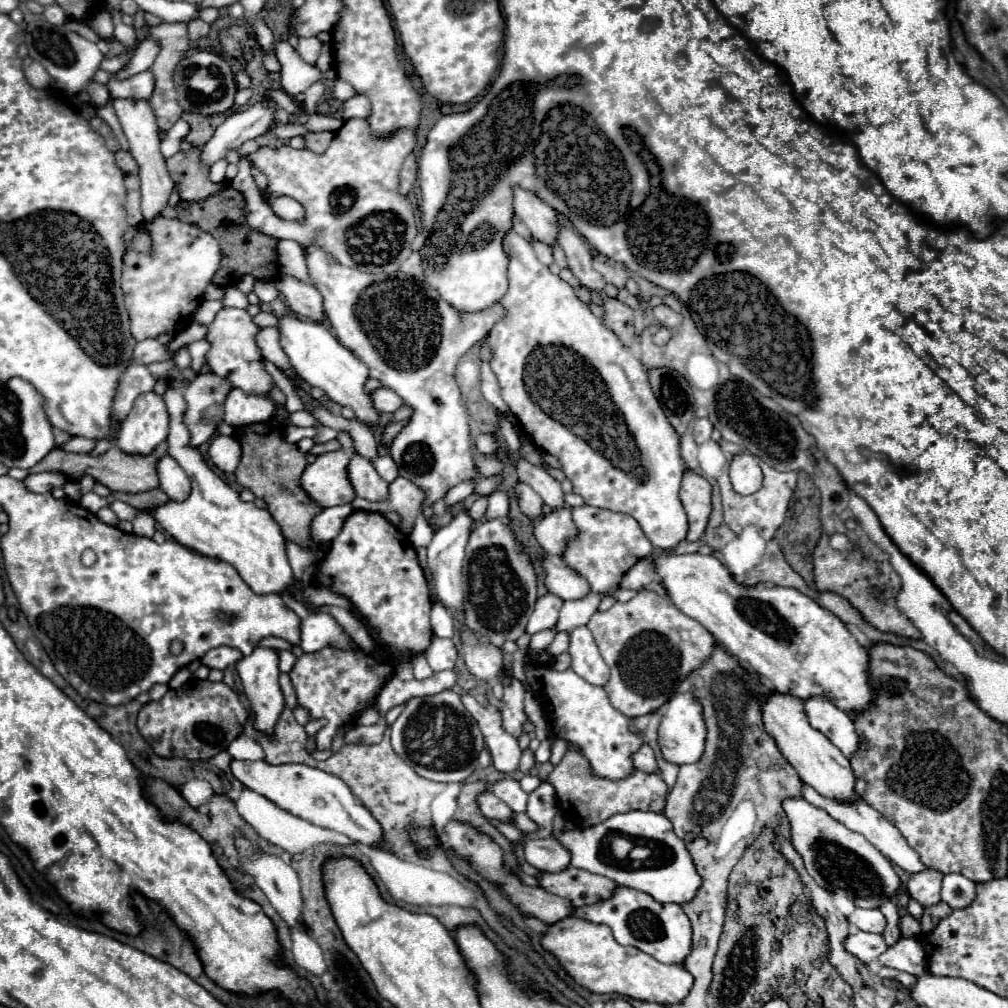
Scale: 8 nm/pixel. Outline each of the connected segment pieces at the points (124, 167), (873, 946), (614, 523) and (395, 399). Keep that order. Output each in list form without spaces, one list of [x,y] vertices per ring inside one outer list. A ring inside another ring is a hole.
[[[119,150],[119,152],[115,154],[115,160],[117,160],[117,166],[121,168],[121,172],[123,172],[125,176],[137,178],[137,164],[135,164],[135,160],[131,158],[131,154],[129,154],[129,152]]]
[[[869,932],[849,934],[843,940],[843,946],[849,954],[859,958],[863,964],[873,962],[875,958],[879,958],[887,950],[887,944],[885,944],[883,936],[881,934],[869,934]]]
[[[581,506],[573,508],[573,522],[579,534],[573,536],[573,540],[565,542],[561,558],[567,562],[569,568],[579,572],[589,582],[593,594],[613,596],[621,588],[623,574],[633,564],[637,564],[639,558],[645,558],[647,554],[653,552],[651,542],[645,538],[635,518],[631,518],[629,514],[601,510],[593,506]]]
[[[377,388],[377,392],[371,392],[371,400],[379,412],[387,412],[387,414],[403,406],[401,398],[393,390],[387,390],[387,388]]]

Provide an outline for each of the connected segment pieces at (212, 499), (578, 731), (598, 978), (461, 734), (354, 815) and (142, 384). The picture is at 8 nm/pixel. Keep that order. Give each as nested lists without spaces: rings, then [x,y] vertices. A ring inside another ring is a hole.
[[[169,386],[167,392],[163,394],[163,400],[167,404],[167,412],[169,412],[169,420],[171,420],[171,430],[169,430],[169,436],[167,436],[167,442],[169,442],[169,454],[179,462],[179,466],[187,472],[187,476],[191,478],[191,494],[187,500],[183,502],[175,502],[175,500],[167,500],[165,504],[159,504],[159,506],[153,506],[153,508],[147,508],[145,512],[149,512],[155,522],[169,534],[173,536],[179,544],[203,554],[203,556],[211,556],[211,558],[219,558],[219,560],[225,560],[229,562],[237,572],[239,576],[243,578],[243,582],[257,594],[279,594],[279,592],[287,592],[287,586],[293,584],[293,572],[291,572],[291,566],[287,562],[287,556],[285,556],[285,538],[279,530],[279,526],[275,524],[275,520],[271,518],[271,514],[267,510],[261,510],[257,508],[253,502],[241,502],[239,494],[227,486],[203,460],[203,456],[199,454],[197,448],[189,446],[189,432],[183,424],[183,412],[187,408],[185,400],[183,400],[183,394],[181,390]]]
[[[533,666],[527,668],[525,672],[535,696],[539,698],[545,710],[553,736],[563,738],[569,744],[577,746],[591,762],[591,768],[597,776],[619,780],[635,770],[629,756],[643,744],[643,738],[629,730],[631,718],[623,716],[619,710],[611,706],[601,686],[593,686],[585,682],[571,668],[565,672],[555,672],[549,666]]]
[[[575,916],[549,924],[541,934],[541,946],[559,960],[579,986],[597,994],[621,994],[635,1000],[675,1004],[681,1002],[693,986],[693,976],[683,966],[661,964],[637,948],[621,946],[607,926],[597,926]]]
[[[445,690],[407,702],[407,708],[391,724],[391,746],[419,776],[433,782],[463,782],[477,766],[477,756],[483,750],[483,734],[463,708],[459,694]]]
[[[231,760],[231,772],[241,784],[251,788],[253,792],[265,796],[279,808],[283,808],[303,820],[309,820],[323,828],[337,830],[337,832],[349,836],[353,842],[361,842],[361,844],[367,844],[373,848],[377,848],[381,842],[379,822],[371,816],[371,812],[359,800],[355,800],[349,786],[333,774],[327,774],[319,768],[311,768],[305,764],[271,766],[263,760],[259,760],[259,762]]]
[[[129,364],[129,368],[123,372],[121,380],[117,382],[117,394],[115,394],[113,408],[111,408],[111,420],[121,422],[129,414],[133,400],[139,394],[153,390],[155,380],[157,378],[147,370],[147,366]]]

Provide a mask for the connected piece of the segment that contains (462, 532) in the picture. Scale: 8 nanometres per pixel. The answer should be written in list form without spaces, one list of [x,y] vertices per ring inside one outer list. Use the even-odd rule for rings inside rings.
[[[459,514],[451,520],[449,526],[441,528],[435,532],[431,544],[427,546],[427,566],[431,572],[431,578],[435,582],[435,596],[441,606],[445,606],[451,612],[461,612],[463,614],[463,584],[461,584],[461,566],[465,558],[465,546],[469,540],[469,528],[471,528],[471,516],[469,514]]]

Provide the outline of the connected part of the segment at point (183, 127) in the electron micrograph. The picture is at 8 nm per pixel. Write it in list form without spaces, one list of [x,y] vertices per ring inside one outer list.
[[[177,120],[175,126],[167,132],[165,140],[161,142],[161,154],[163,154],[165,160],[167,160],[169,156],[173,156],[173,154],[179,152],[179,144],[181,144],[181,140],[187,136],[187,132],[189,132],[189,124],[187,124],[185,120]]]

